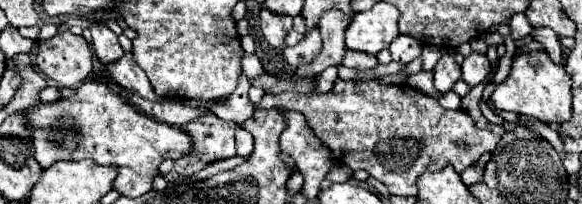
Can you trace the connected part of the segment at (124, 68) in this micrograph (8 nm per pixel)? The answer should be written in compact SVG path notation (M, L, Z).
M125 54L121 58L121 62L115 62L113 66L107 66L109 74L113 76L113 80L123 86L125 90L135 90L135 94L139 94L145 100L155 100L155 102L165 102L165 98L157 96L151 88L149 78L145 76L145 72L137 66L137 62L133 60L133 54Z

